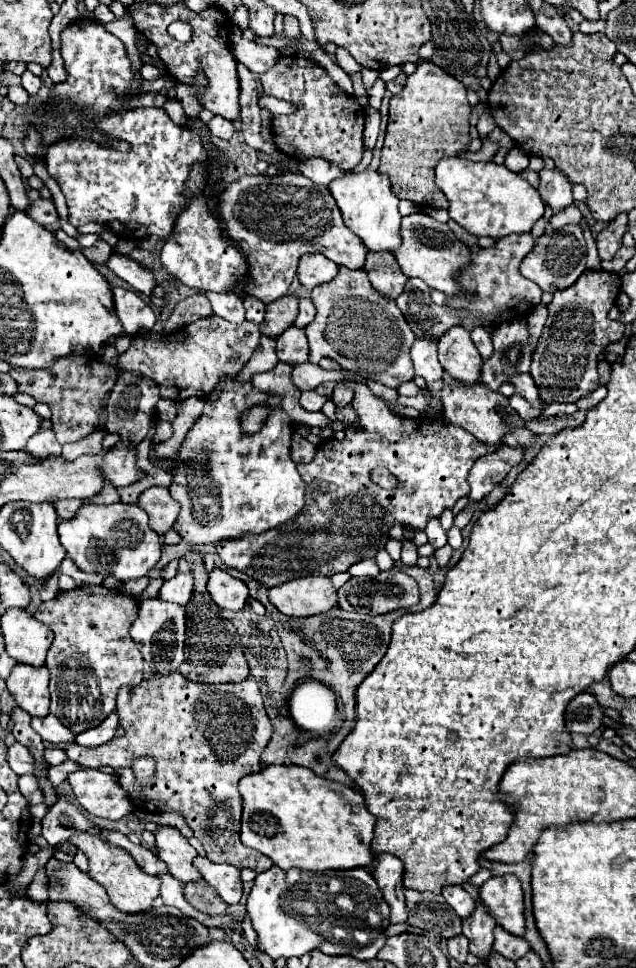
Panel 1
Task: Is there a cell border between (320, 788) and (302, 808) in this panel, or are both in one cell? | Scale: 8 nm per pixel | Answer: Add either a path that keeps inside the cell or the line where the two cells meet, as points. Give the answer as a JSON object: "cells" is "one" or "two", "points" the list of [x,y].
{"cells":"one","points":[[313,799]]}

